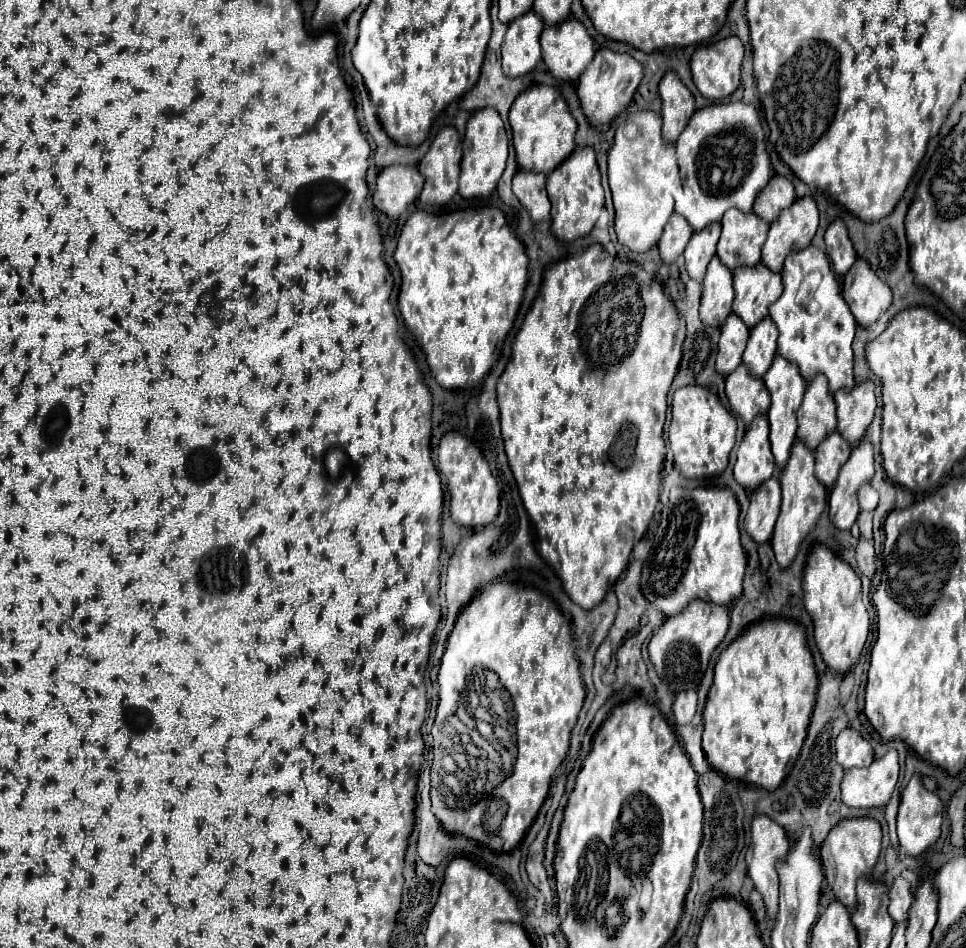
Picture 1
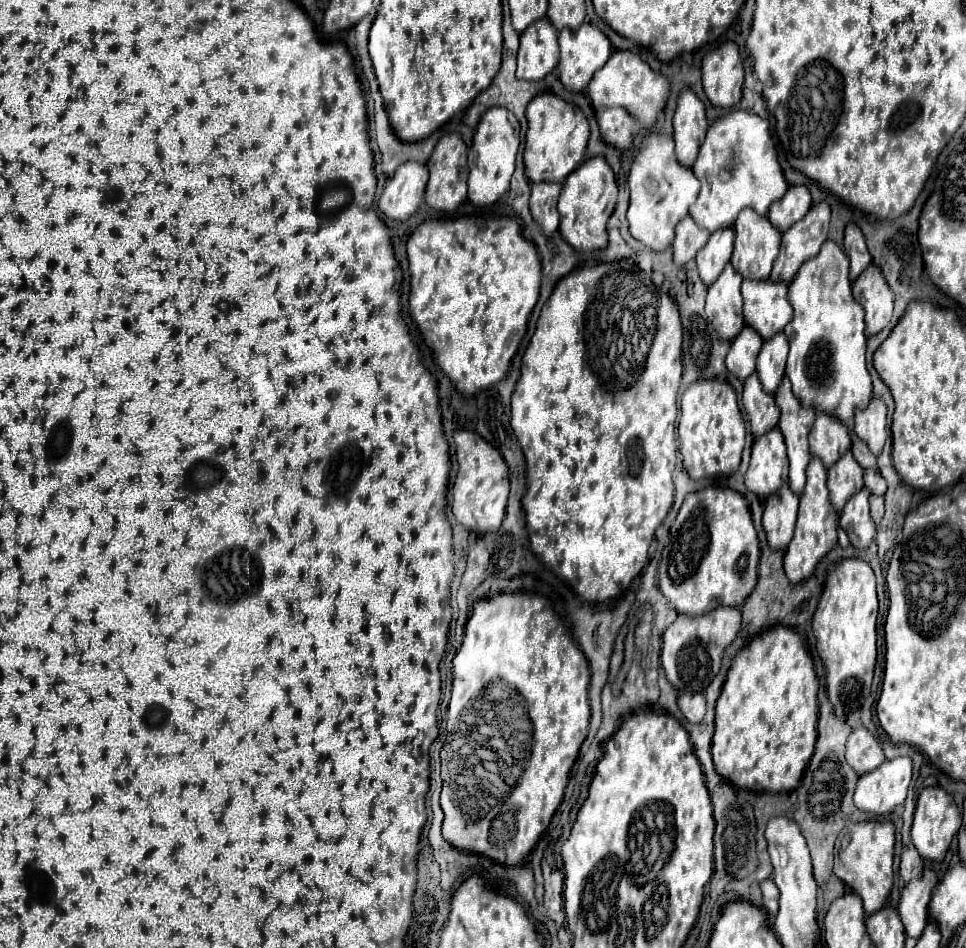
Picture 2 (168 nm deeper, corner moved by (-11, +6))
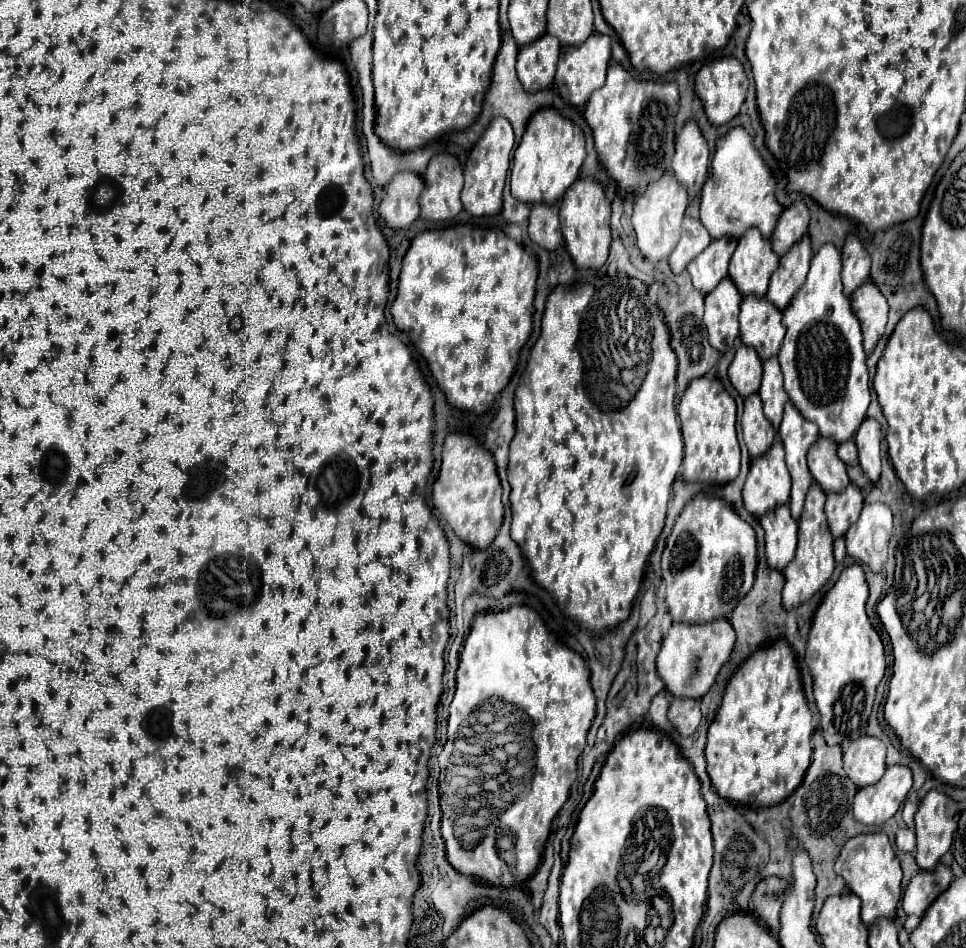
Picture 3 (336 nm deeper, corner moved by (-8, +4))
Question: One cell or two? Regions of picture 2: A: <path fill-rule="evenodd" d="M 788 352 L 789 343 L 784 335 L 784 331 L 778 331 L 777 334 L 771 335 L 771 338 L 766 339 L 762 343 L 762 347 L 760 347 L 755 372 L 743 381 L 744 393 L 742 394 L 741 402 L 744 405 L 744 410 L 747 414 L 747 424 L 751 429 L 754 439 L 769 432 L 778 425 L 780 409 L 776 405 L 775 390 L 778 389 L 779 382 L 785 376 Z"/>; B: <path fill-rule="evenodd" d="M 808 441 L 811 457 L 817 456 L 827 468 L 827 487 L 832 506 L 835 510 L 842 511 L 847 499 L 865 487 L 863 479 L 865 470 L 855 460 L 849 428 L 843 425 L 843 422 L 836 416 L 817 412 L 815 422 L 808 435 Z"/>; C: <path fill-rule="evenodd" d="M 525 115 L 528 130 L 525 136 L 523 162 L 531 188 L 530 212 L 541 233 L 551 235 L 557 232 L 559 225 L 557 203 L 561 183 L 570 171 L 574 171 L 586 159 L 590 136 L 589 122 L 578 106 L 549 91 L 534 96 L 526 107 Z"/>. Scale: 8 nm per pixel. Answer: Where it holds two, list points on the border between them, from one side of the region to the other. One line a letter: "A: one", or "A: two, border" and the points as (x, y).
A: two, border (756, 371), (761, 385), (774, 395)
B: two, border (850, 447), (838, 458), (827, 469)
C: two, border (530, 182), (552, 180), (560, 183)

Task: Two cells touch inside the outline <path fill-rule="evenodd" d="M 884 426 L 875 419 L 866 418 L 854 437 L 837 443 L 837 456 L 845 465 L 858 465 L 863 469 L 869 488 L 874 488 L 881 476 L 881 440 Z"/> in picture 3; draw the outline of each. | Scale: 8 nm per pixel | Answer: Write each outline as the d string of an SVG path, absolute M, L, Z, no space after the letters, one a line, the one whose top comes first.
M866 418L854 435L858 452L858 466L863 469L869 488L874 488L881 476L881 440L884 426L875 419Z
M854 437L841 443L837 443L837 456L845 465L858 465L858 452Z

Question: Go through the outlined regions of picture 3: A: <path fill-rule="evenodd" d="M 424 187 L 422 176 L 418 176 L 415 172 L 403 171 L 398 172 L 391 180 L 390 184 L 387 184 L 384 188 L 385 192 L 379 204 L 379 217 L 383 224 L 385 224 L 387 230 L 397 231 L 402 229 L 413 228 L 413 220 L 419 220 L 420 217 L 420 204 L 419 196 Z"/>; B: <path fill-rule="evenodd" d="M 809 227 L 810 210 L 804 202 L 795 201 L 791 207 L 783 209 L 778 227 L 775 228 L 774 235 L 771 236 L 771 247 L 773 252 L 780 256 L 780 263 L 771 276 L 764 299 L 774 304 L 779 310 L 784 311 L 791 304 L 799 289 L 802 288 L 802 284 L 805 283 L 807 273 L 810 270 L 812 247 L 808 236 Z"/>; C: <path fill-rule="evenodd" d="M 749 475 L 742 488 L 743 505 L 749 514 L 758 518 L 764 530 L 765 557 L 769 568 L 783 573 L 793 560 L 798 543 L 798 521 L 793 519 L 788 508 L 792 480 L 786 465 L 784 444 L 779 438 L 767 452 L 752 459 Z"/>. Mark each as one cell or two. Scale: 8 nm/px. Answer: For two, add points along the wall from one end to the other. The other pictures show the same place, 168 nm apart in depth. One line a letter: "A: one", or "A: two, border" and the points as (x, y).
A: one
B: two, border (807, 235), (793, 245), (780, 257)
C: two, border (787, 505), (778, 505), (765, 512), (758, 519)

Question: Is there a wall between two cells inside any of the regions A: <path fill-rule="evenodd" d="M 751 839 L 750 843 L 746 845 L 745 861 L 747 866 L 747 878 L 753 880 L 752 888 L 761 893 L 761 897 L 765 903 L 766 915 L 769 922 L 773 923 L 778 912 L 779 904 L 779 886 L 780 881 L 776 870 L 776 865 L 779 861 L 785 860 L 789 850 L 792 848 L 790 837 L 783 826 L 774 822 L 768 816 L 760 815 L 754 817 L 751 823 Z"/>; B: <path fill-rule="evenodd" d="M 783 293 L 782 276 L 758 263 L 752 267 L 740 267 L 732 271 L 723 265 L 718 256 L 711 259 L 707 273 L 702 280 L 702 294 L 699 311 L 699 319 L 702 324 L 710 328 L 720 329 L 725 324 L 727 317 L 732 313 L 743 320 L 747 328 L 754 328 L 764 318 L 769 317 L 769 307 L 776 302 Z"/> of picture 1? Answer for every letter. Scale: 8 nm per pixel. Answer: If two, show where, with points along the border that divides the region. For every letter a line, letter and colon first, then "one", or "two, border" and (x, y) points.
A: one
B: two, border (733, 271), (733, 292), (732, 312)

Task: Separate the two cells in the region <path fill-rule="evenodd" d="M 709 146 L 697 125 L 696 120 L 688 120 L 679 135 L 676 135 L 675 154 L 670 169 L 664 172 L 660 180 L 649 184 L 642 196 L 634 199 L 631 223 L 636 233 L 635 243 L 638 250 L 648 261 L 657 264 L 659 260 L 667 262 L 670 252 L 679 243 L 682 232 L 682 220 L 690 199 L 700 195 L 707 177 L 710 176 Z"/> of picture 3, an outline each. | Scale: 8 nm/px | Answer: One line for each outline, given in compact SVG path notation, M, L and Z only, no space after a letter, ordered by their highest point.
M688 120L679 135L676 135L675 154L670 170L687 192L688 199L700 195L707 177L710 176L709 146L696 120Z
M670 169L664 172L660 180L649 184L642 196L636 196L630 222L636 233L634 242L638 246L638 250L644 260L648 261L647 264L651 265L651 262L657 264L659 260L663 260L663 263L667 262L670 252L679 243L682 232L682 220L686 214L685 210L689 201L687 192L680 187L675 178L675 173Z

